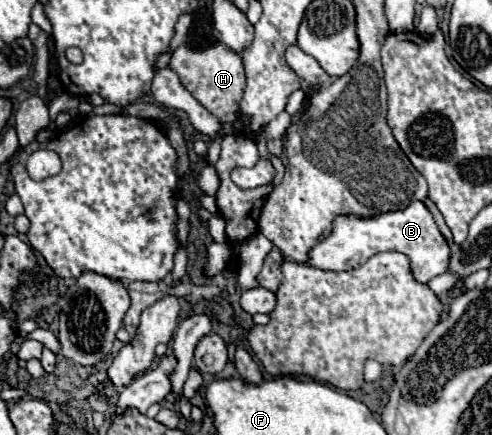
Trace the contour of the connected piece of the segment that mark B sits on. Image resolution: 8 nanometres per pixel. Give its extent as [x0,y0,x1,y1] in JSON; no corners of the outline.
[306,201,450,283]

